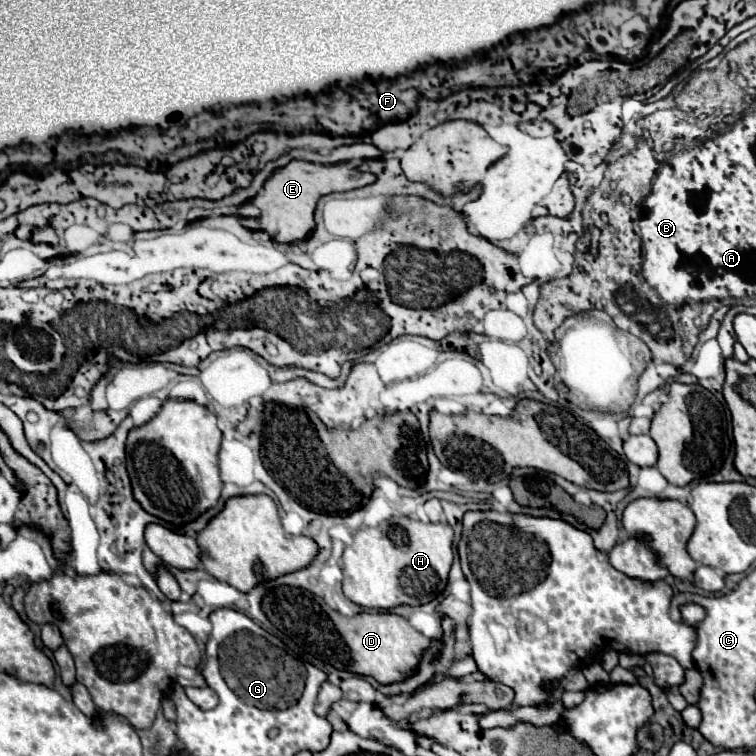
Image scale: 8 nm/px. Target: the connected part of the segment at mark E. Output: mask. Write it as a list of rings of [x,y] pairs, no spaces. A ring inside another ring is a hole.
[[[291,160],[287,166],[277,168],[271,172],[271,176],[265,180],[263,190],[249,200],[253,206],[261,210],[259,224],[265,226],[265,232],[277,240],[277,242],[295,242],[307,238],[307,234],[313,228],[313,210],[323,194],[331,192],[345,192],[353,188],[361,188],[375,182],[375,176],[369,172],[359,172],[355,168],[339,166],[339,164],[315,164],[305,160]]]

